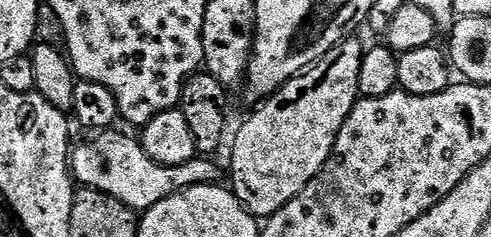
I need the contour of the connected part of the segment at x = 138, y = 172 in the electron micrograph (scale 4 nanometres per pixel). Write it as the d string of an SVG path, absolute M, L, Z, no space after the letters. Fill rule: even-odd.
M103 131L84 145L76 144L69 158L74 180L80 186L107 193L136 211L146 211L161 199L194 185L213 185L220 180L215 159L197 155L180 165L159 165L144 151L142 144L123 133Z

